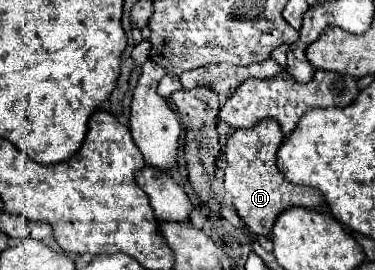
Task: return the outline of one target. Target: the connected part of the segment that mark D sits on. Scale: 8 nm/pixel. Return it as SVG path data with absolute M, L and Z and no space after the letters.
M263 120L249 130L235 130L227 140L227 164L225 164L225 190L233 196L233 206L237 208L239 218L255 236L271 238L273 224L279 212L301 206L309 210L323 210L325 202L323 196L315 188L295 186L283 180L281 172L277 170L277 152L283 144L283 134L279 132L279 124L275 120Z

